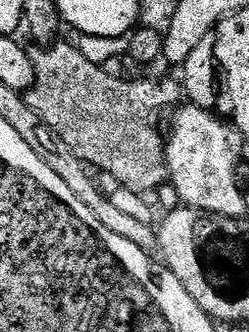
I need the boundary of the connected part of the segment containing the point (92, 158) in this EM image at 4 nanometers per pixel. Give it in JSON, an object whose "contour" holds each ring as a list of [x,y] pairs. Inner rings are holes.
{"contour":[[[63,42],[30,52],[35,80],[25,92],[29,109],[43,119],[67,150],[84,164],[113,173],[123,188],[147,193],[166,184],[167,149],[164,132],[159,132],[159,114],[180,102],[180,84],[171,79],[160,83],[151,79],[118,79],[83,56],[74,42]]]}

